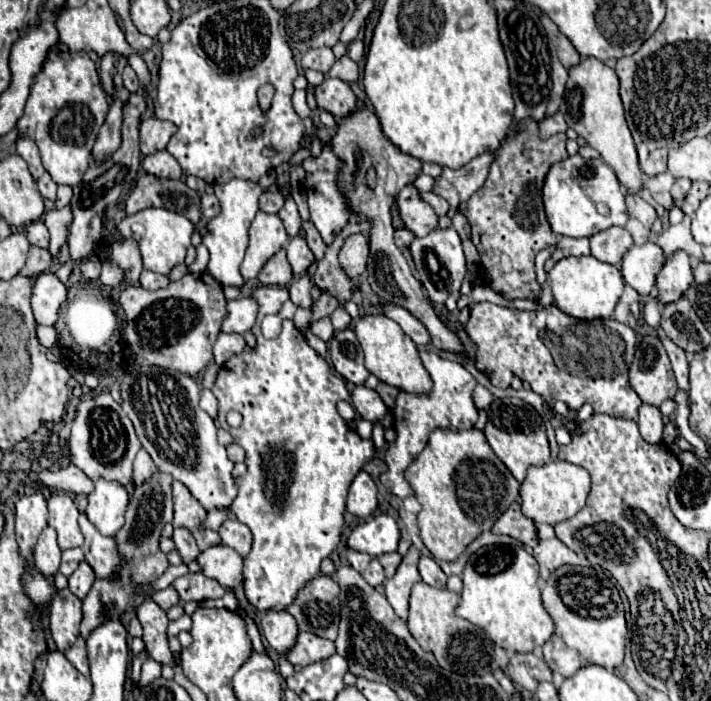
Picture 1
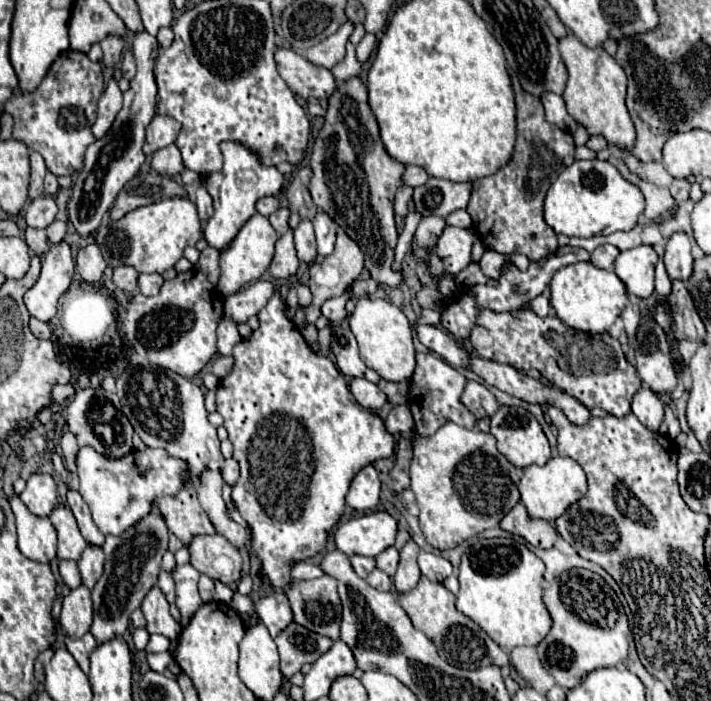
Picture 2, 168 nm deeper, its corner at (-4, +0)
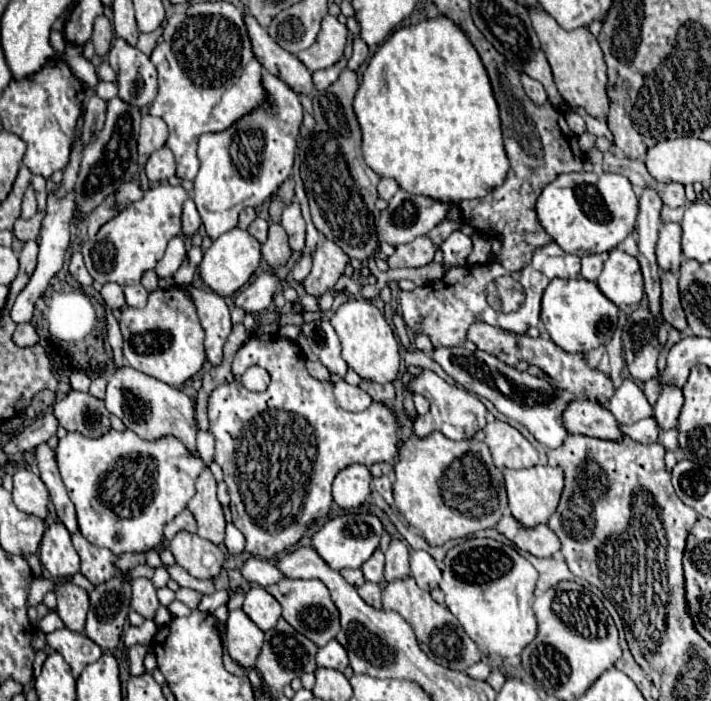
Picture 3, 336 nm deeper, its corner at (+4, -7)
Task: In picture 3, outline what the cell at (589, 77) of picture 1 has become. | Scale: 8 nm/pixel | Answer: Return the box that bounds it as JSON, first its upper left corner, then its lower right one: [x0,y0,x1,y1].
[526,5,610,119]

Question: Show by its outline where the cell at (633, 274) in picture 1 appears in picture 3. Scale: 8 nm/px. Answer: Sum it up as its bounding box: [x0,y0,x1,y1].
[596,249,644,305]

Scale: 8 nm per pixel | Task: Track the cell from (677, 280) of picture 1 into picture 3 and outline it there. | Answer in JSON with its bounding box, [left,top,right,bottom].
[656,223,682,275]

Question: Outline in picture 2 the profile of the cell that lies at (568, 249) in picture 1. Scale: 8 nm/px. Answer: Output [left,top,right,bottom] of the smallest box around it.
[470,246,590,312]

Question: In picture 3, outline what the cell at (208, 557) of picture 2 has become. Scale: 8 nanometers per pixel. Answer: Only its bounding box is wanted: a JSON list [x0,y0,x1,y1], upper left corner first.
[170,533,224,579]

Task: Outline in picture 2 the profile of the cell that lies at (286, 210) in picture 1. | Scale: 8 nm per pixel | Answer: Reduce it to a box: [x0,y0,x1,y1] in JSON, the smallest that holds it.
[270,208,290,234]

